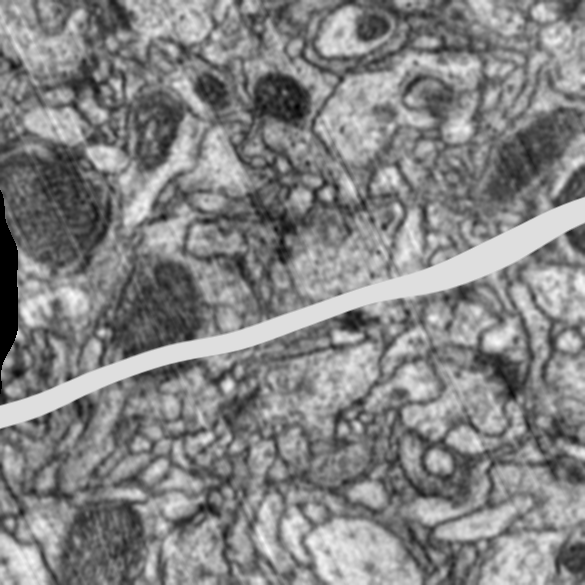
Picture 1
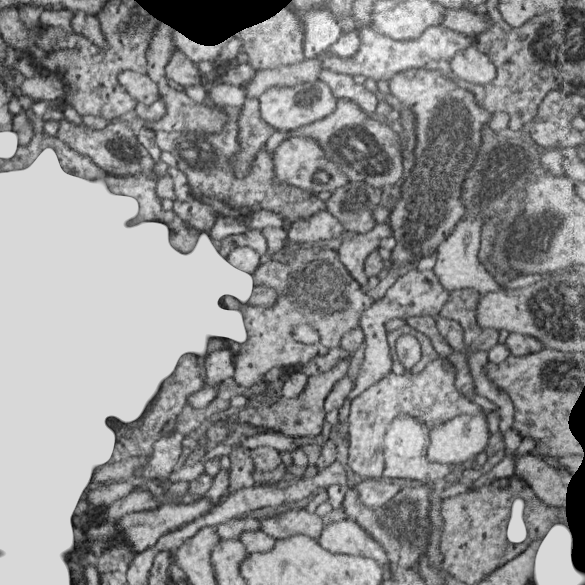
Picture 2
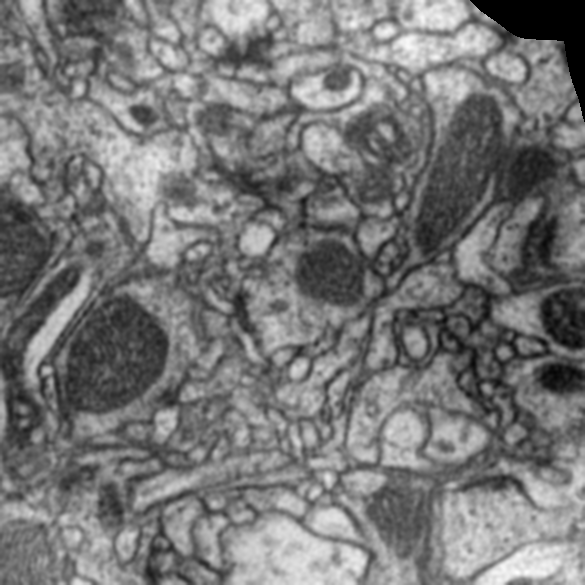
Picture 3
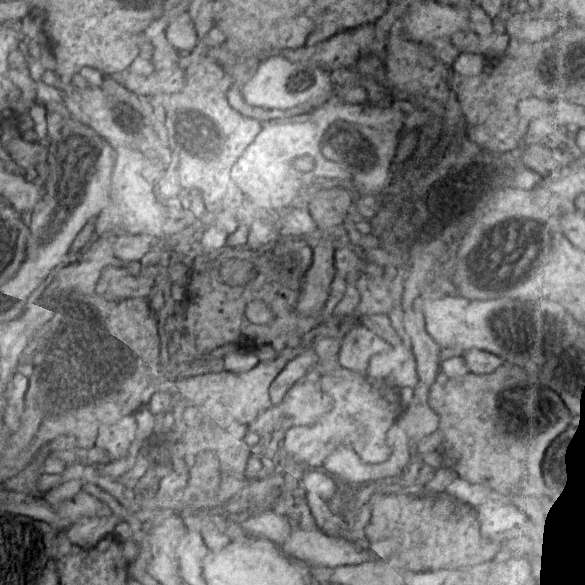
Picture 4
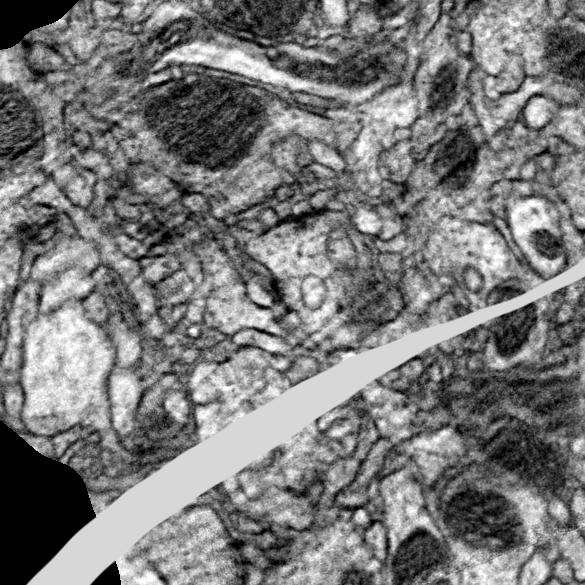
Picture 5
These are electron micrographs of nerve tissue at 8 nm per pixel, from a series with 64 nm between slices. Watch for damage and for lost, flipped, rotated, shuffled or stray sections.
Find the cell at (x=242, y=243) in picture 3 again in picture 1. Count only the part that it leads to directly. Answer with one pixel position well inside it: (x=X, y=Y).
(x=300, y=203)

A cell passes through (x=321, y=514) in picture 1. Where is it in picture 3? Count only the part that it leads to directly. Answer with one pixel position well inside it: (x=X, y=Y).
(x=236, y=511)

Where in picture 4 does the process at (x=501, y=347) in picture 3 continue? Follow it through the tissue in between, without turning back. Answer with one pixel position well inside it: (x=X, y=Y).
(x=454, y=368)

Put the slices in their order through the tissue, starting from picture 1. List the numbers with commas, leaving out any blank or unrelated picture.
1, 4, 5, 2, 3

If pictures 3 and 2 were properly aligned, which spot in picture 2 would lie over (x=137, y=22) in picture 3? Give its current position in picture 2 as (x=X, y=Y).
(x=102, y=56)

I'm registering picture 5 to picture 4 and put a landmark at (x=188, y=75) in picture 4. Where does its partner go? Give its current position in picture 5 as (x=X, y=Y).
(x=504, y=134)

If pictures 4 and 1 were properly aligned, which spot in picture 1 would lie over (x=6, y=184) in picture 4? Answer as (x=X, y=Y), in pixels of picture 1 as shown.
(x=86, y=148)

